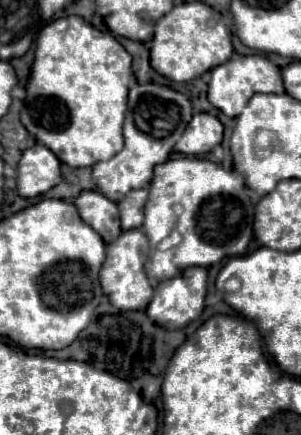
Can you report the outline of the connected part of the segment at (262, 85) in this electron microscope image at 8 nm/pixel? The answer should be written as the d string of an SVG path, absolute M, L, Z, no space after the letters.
M232 54L232 58L228 62L216 66L212 70L212 78L210 78L210 84L208 84L208 100L230 118L238 116L242 112L242 108L246 106L246 102L258 92L284 94L280 68L264 56L258 56L258 54L252 54L252 56Z

